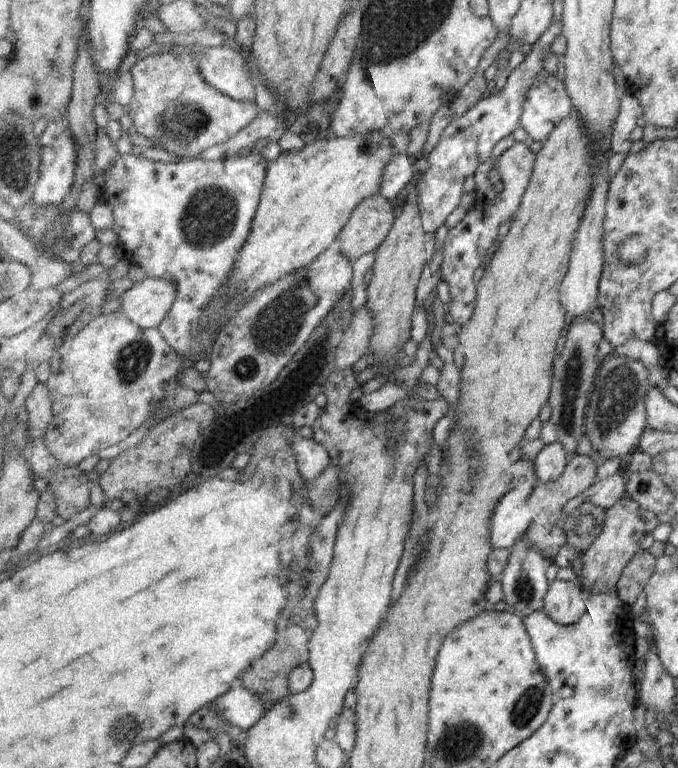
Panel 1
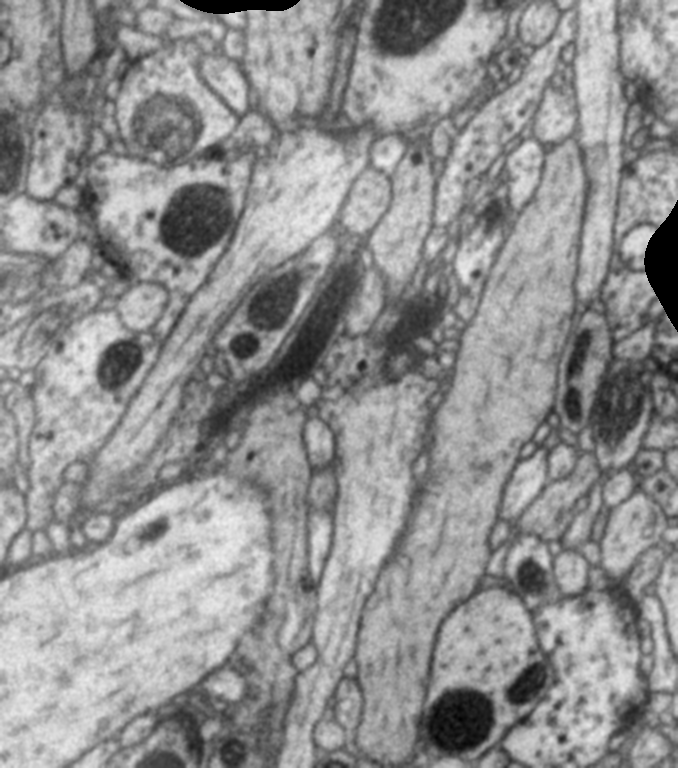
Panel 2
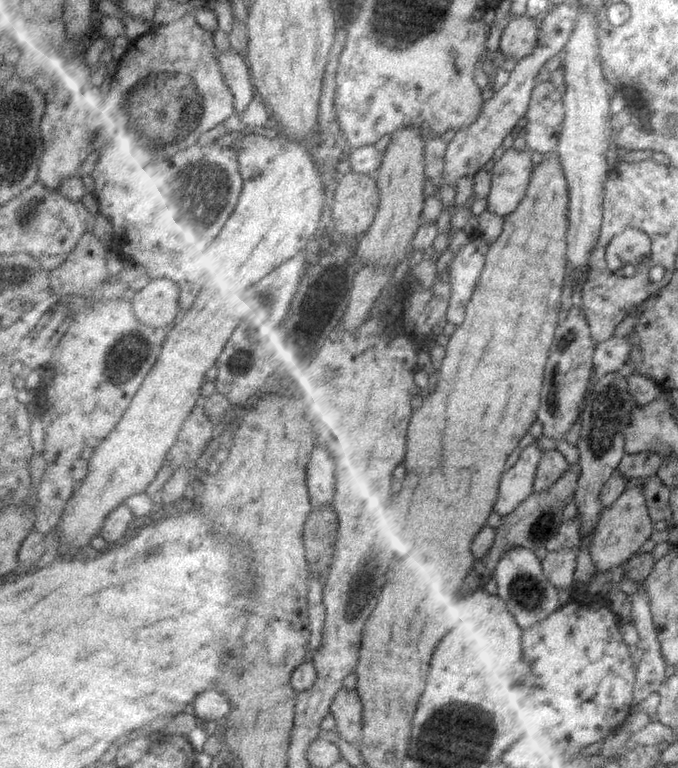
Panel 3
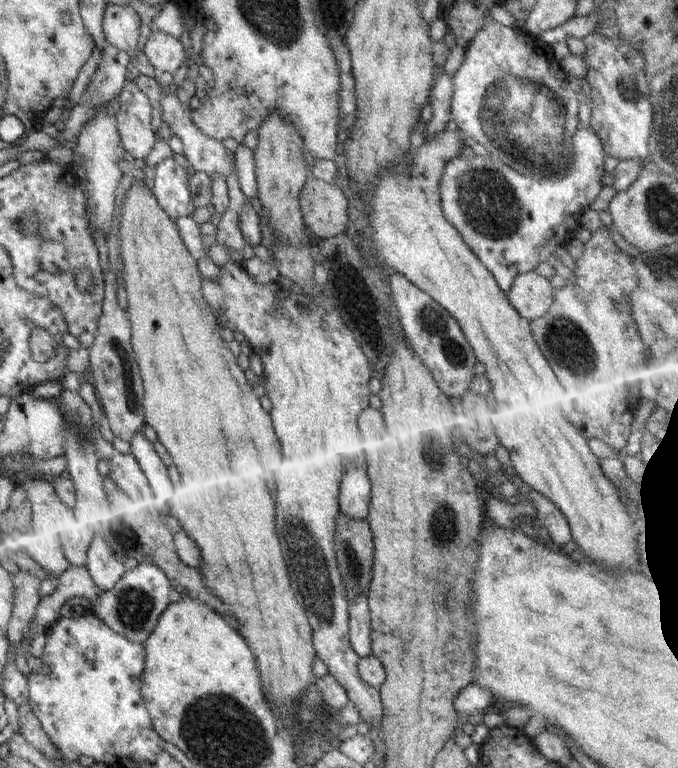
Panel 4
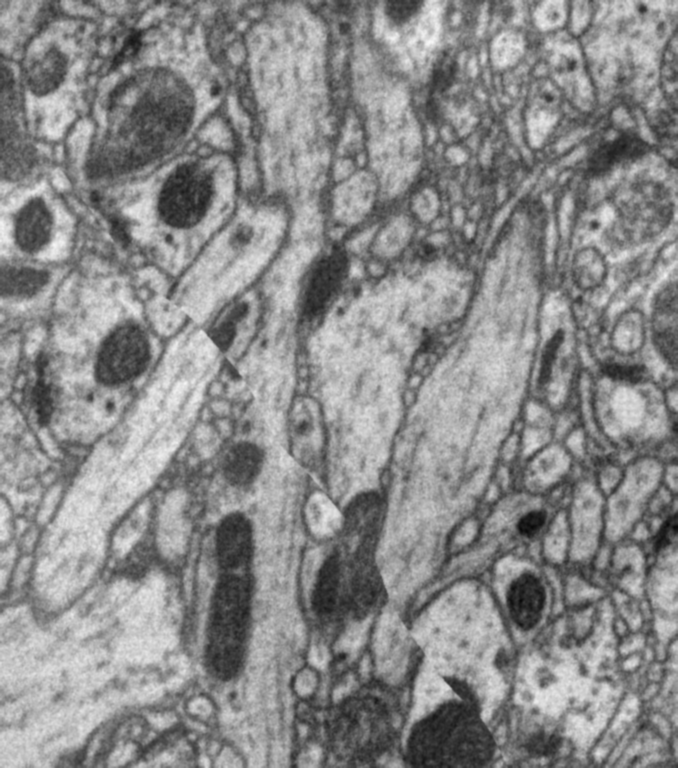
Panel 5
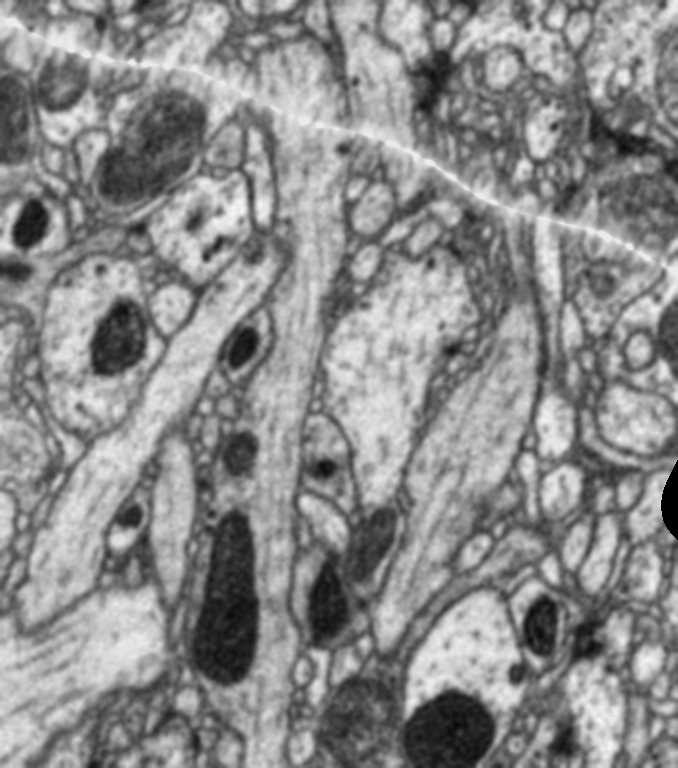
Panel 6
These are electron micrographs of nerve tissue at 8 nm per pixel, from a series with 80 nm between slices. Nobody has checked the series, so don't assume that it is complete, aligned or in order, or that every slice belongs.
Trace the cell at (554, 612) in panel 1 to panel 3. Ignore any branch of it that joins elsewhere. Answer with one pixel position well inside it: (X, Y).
(559, 566)

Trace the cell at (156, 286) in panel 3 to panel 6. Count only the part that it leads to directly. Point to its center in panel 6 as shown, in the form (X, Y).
(173, 305)

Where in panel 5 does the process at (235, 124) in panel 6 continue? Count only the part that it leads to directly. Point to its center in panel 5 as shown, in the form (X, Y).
(219, 134)

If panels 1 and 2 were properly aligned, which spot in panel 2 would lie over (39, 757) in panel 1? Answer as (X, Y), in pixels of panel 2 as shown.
(41, 735)

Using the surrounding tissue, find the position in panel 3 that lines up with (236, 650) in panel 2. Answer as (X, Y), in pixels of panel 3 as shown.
(236, 669)

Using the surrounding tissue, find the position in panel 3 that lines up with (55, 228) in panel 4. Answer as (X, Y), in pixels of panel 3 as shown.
(624, 223)

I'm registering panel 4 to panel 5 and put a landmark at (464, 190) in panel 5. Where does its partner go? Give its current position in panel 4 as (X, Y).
(212, 200)

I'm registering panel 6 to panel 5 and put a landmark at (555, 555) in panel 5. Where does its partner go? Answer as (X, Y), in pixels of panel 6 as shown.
(573, 570)

